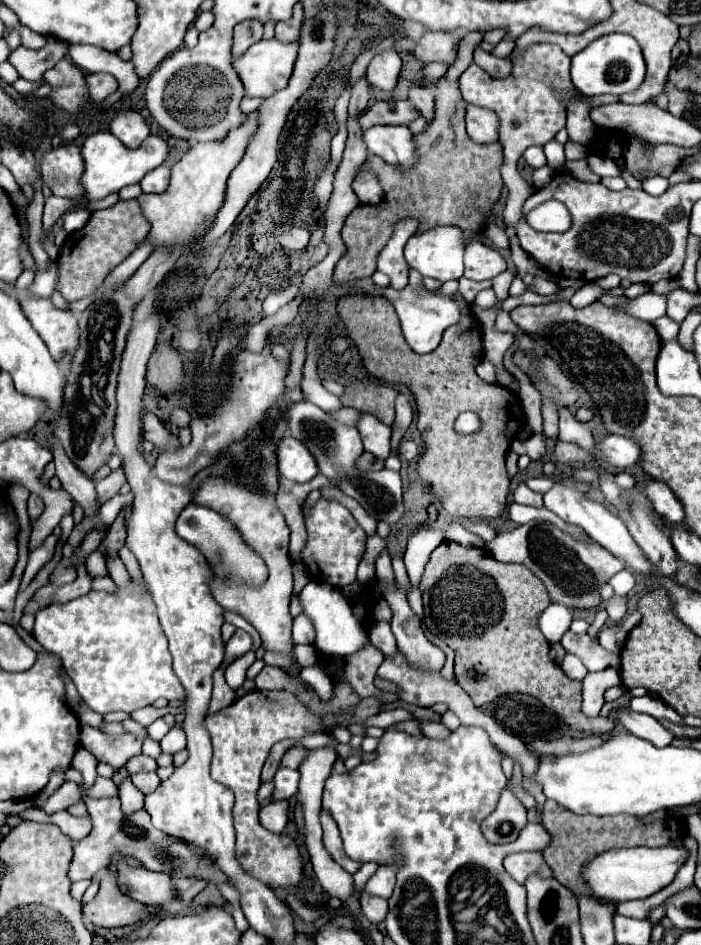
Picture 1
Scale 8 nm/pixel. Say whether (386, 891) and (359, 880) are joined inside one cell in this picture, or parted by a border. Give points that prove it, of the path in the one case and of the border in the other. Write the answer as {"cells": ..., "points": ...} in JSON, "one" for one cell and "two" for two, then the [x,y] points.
{"cells":"two","points":[[361,889],[370,880],[370,877],[372,877],[372,875],[376,873],[378,867],[380,867],[379,865]]}

